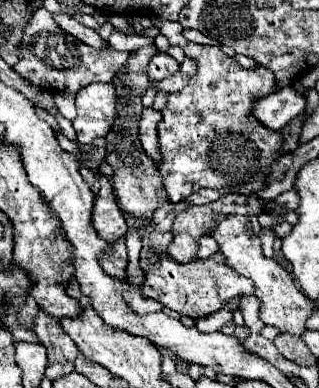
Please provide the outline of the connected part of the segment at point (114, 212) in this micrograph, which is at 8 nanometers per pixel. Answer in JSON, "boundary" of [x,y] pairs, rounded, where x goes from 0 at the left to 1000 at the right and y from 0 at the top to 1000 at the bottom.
{"boundary":[[[310,451],[304,461],[317,472],[317,487],[285,544],[285,580],[298,585],[310,611],[323,611],[329,621],[361,621],[367,611],[395,606],[401,582],[379,539],[367,534],[342,461],[329,451]]]}

